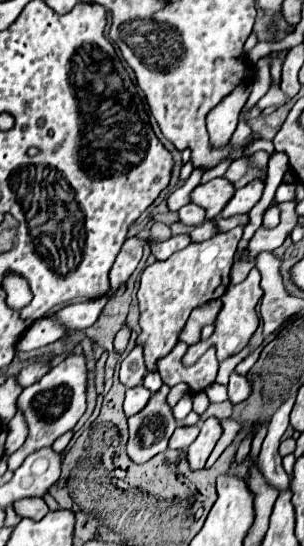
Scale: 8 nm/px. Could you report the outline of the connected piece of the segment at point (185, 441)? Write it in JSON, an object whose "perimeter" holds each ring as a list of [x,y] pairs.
{"perimeter":[[[177,426],[169,440],[169,448],[187,448],[199,434],[199,426]]]}

